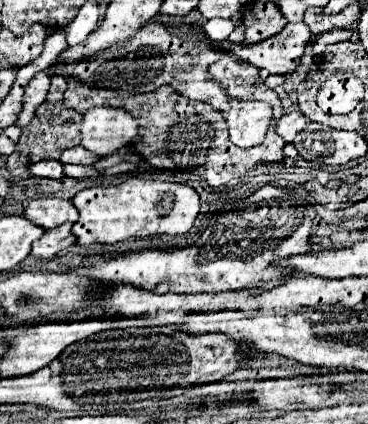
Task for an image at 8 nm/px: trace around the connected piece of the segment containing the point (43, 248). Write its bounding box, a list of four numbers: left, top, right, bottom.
[31,222,75,258]

